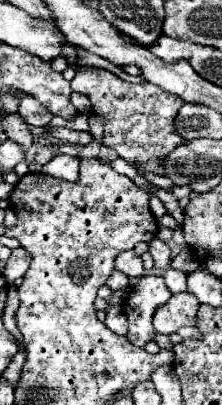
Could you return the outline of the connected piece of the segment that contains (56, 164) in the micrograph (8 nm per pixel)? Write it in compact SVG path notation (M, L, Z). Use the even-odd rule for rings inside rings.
M59 154L55 156L51 162L47 162L43 168L41 168L43 174L49 174L53 178L61 178L61 180L69 180L73 182L75 176L79 176L79 166L73 166L73 156L65 156L65 154Z

